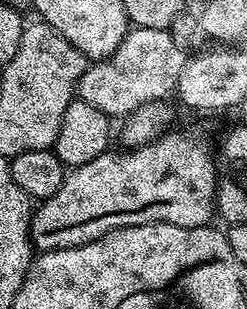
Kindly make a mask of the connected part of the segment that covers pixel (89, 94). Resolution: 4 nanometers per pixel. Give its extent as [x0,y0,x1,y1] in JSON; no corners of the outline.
[76,27,187,118]

